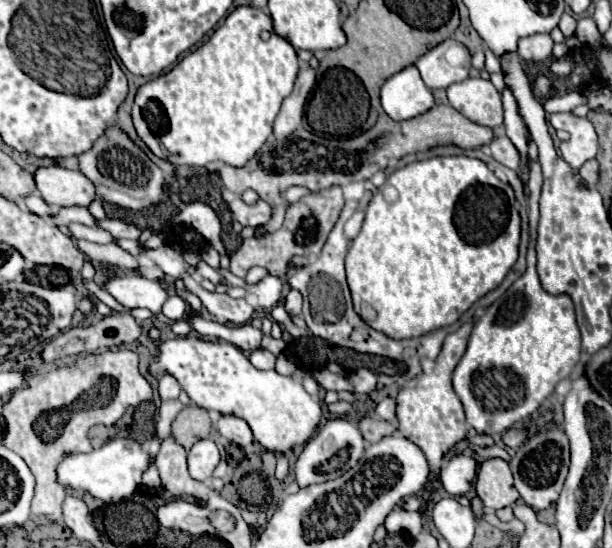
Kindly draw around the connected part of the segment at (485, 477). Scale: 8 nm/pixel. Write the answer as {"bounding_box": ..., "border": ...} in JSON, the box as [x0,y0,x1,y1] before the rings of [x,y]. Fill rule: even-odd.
{"bounding_box":[476,459,518,509],"border":[[[488,459],[478,469],[476,493],[490,509],[504,509],[518,501],[518,491],[512,485],[512,473],[506,461]]]}

